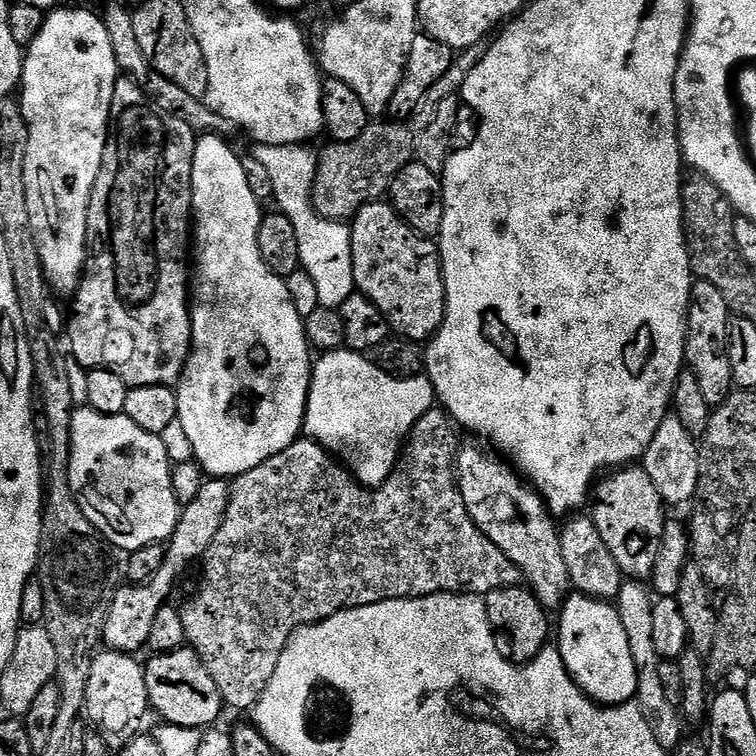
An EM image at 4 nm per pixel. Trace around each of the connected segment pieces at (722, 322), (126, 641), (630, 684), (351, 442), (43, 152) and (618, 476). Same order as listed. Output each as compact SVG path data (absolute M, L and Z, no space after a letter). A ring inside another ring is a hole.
M696 280L690 290L688 303L688 337L684 363L687 371L692 372L694 378L698 378L698 386L706 402L713 406L726 402L726 398L734 392L728 357L729 323L730 313L726 306L726 298L722 298L721 292L711 282Z
M208 478L205 479L198 498L183 505L176 532L166 544L168 553L166 562L162 562L162 570L158 570L158 574L154 574L150 582L122 586L116 591L110 614L104 623L103 643L111 651L136 654L139 653L139 648L143 649L147 645L154 618L157 617L158 610L162 610L162 606L173 599L172 591L175 590L180 575L195 560L196 563L203 561L205 554L210 550L210 542L214 542L218 530L222 530L222 522L226 518L231 497L232 486L227 479Z
M572 594L564 601L558 616L558 647L562 662L574 683L601 706L635 701L638 670L634 666L634 654L630 654L630 638L626 638L626 626L622 626L622 618L618 618L615 603L598 600L594 596Z
M341 350L338 352L323 353L313 363L312 366L312 381L310 382L310 390L308 391L308 405L306 406L306 414L304 415L304 432L307 439L318 442L327 452L332 453L353 476L356 477L357 482L363 484L366 488L380 488L392 476L392 471L395 470L396 465L400 463L402 449L405 447L409 434L412 432L413 426L418 422L418 418L422 418L422 414L426 414L434 406L436 400L436 391L432 389L432 383L428 381L427 375L421 374L419 376L392 376L389 372L383 372L379 363L372 364L367 355L359 352L350 352Z
M61 6L49 11L44 18L42 30L38 30L38 38L24 52L24 73L20 75L22 87L18 92L20 109L24 111L26 126L30 134L30 142L26 146L26 203L30 206L30 226L34 226L34 238L38 242L38 254L42 258L44 273L48 279L49 289L53 293L71 297L80 287L80 278L84 275L84 264L88 261L88 207L92 201L92 191L98 178L98 170L102 166L102 158L106 150L110 121L114 116L114 86L118 79L118 69L114 58L114 46L110 46L110 34L106 34L106 26L99 15L87 12L84 8L67 8Z
M642 466L609 471L595 485L594 499L590 504L592 521L598 534L602 534L602 542L606 542L606 550L614 554L614 562L618 562L627 579L644 582L651 577L666 523L664 511L664 500L658 490L654 490L654 482L650 482L650 474L646 474Z

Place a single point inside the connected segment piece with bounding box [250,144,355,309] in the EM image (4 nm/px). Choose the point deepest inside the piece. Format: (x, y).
(325, 247)

